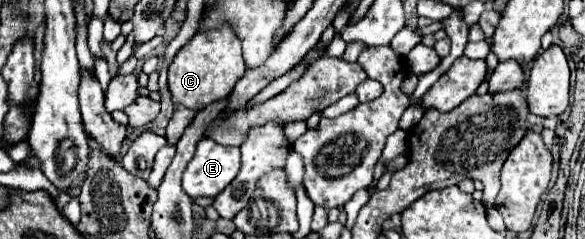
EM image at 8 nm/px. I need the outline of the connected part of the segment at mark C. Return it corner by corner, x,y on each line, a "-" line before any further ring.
229,26
219,30
197,32
173,58
169,66
169,92
175,106
185,106
199,112
211,102
223,100
229,96
237,80
243,76
245,66
241,58
241,42

